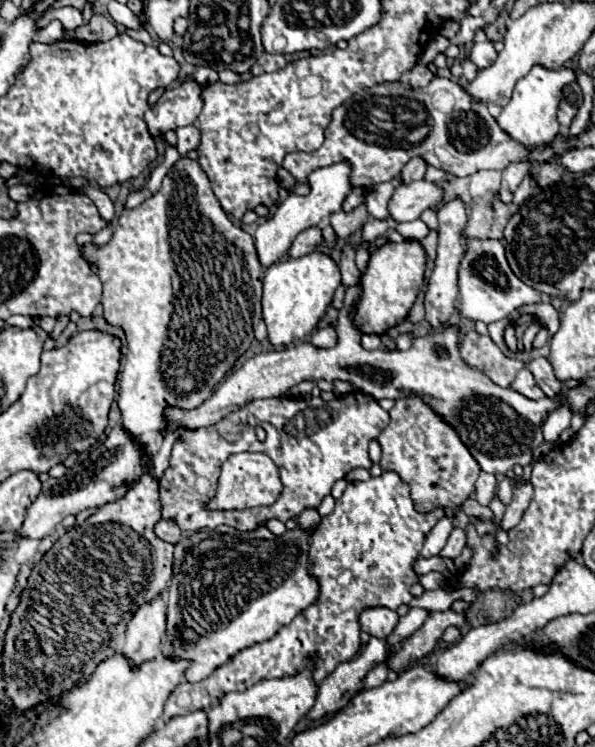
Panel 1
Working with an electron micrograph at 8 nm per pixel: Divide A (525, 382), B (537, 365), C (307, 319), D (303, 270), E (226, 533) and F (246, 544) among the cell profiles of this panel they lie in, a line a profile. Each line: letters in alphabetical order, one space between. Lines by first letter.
A
B
C D
E F

